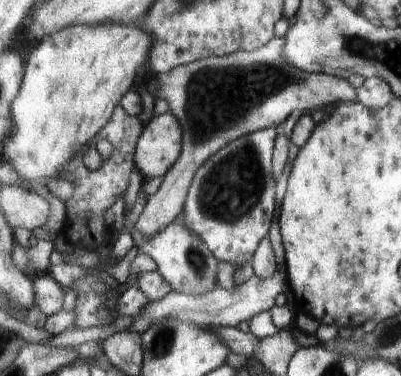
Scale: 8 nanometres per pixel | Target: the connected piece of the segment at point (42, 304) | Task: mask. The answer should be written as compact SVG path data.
M47 272L31 276L35 287L37 309L46 313L48 316L62 310L65 305L65 289L53 281L51 275Z

